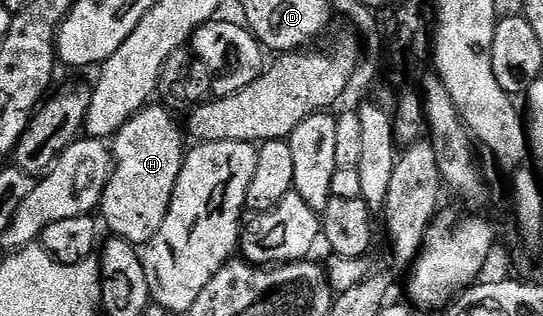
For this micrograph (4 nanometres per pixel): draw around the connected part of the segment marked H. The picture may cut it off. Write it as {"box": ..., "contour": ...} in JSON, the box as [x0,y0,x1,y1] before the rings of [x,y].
{"box":[98,104,185,248],"contour":[[[148,104],[128,120],[115,133],[113,139],[113,169],[111,179],[103,192],[103,199],[99,202],[98,213],[103,214],[102,225],[111,229],[110,233],[126,242],[132,242],[136,248],[142,247],[156,235],[158,228],[165,221],[169,212],[170,201],[173,200],[173,188],[177,184],[177,176],[183,167],[185,157],[185,130],[174,118],[172,111],[162,104]]]}

